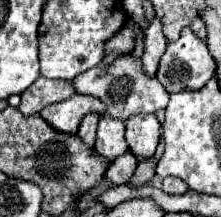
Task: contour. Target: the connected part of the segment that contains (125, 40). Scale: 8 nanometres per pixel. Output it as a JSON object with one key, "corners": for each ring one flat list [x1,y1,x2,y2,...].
{"corners":[[129,20,127,22,127,26,125,26,125,30,123,32,117,32,117,38,111,38,109,40,109,44,107,44,107,54,105,54,105,58,103,58,103,62,111,62,115,56,119,56,119,54,125,54,125,52,133,52,133,38,135,38,135,34,133,34,133,22]]}

